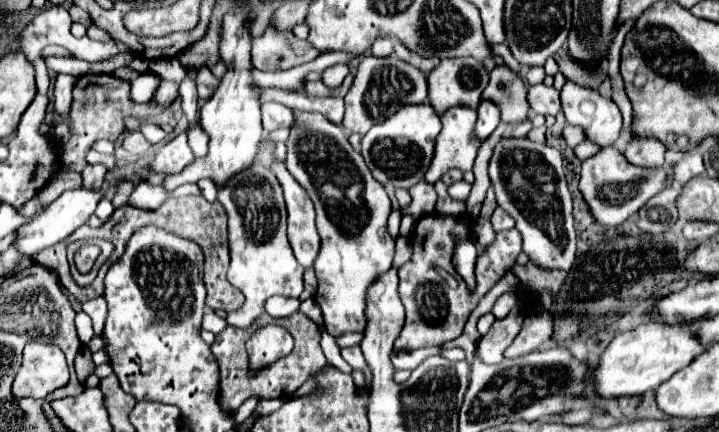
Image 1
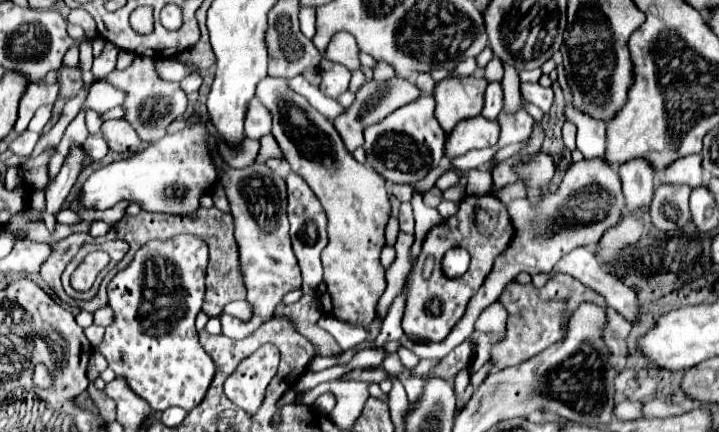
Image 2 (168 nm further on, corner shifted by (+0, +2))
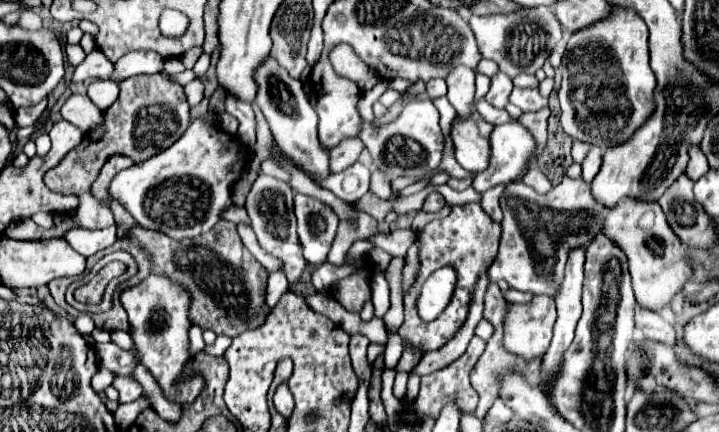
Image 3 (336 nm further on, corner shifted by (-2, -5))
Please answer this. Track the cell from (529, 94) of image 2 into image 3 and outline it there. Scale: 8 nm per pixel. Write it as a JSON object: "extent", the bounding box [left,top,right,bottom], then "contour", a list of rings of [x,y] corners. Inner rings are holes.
{"extent":[509,88,549,112],"contour":[[[513,88],[509,102],[519,106],[523,112],[537,112],[545,106],[549,106],[549,100],[539,94],[539,90],[529,90],[529,88]]]}

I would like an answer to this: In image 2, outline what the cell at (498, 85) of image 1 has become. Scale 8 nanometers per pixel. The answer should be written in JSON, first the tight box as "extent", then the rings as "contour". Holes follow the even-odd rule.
{"extent":[485,57,503,81],"contour":[[[493,57],[493,59],[487,63],[487,67],[485,67],[485,77],[487,77],[487,81],[501,81],[501,79],[503,79],[503,63],[501,63],[501,59]]]}

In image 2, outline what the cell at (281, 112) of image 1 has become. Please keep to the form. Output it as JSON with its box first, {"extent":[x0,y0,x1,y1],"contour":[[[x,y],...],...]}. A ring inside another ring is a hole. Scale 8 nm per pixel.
{"extent":[245,99,271,139],"contour":[[[259,99],[249,101],[249,113],[245,117],[245,133],[248,138],[260,139],[271,131],[271,115]]]}

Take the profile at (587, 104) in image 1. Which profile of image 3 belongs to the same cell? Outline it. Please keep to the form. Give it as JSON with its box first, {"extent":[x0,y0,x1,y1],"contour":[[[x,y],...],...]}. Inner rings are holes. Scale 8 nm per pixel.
{"extent":[583,146,601,182],"contour":[[[591,146],[585,162],[583,162],[583,180],[591,182],[593,176],[599,172],[601,168],[601,150],[597,146]]]}

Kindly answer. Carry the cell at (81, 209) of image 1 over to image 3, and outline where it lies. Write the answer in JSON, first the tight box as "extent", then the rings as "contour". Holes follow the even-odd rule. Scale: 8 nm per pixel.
{"extent":[107,116,248,240],"contour":[[[199,116],[171,148],[121,170],[107,192],[139,226],[163,232],[175,240],[195,238],[219,222],[219,212],[231,204],[231,188],[248,163],[245,146],[235,136],[223,132],[219,124],[205,124]]]}

